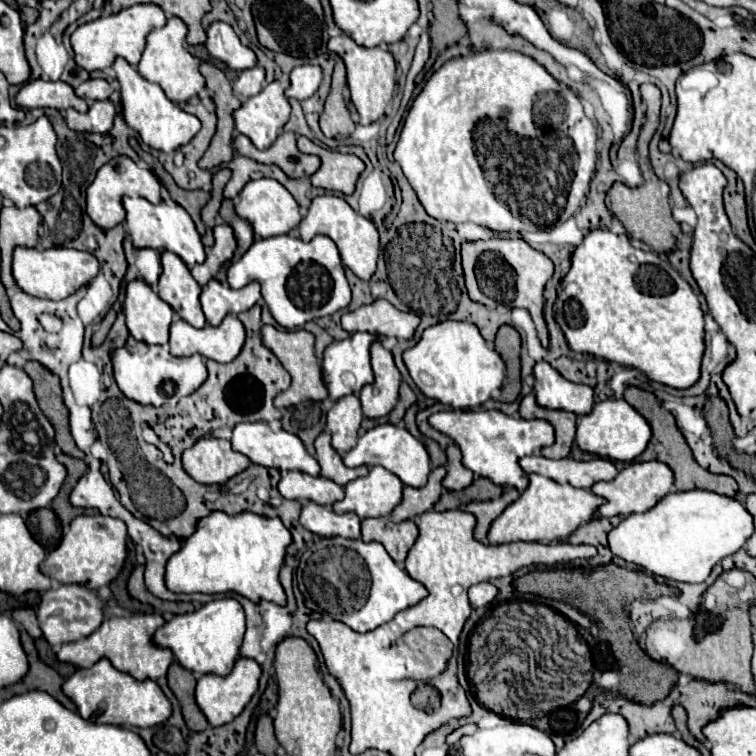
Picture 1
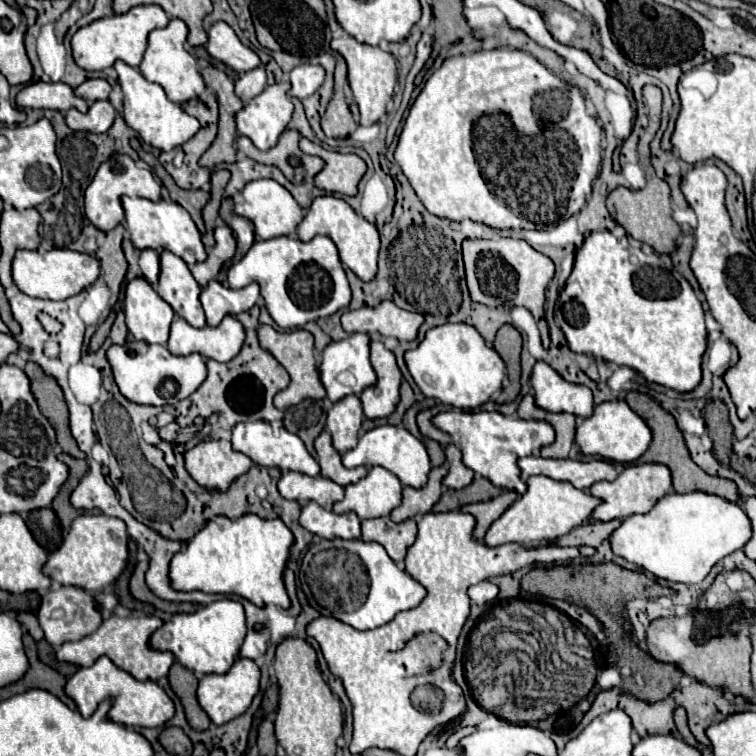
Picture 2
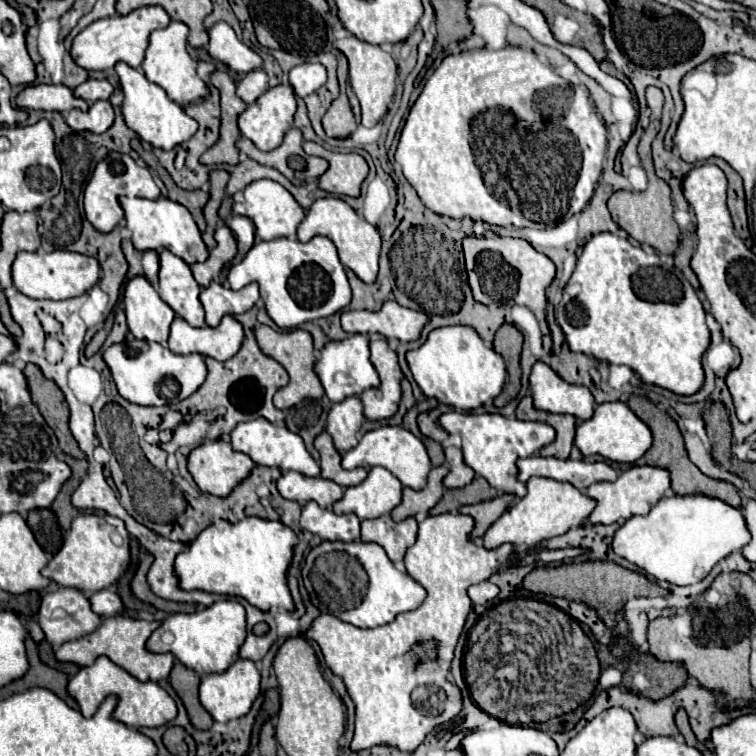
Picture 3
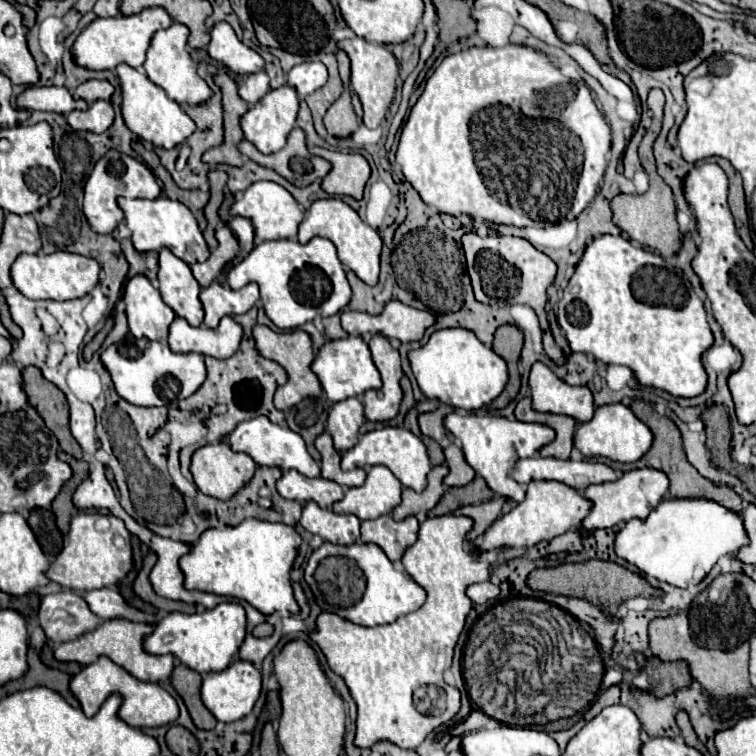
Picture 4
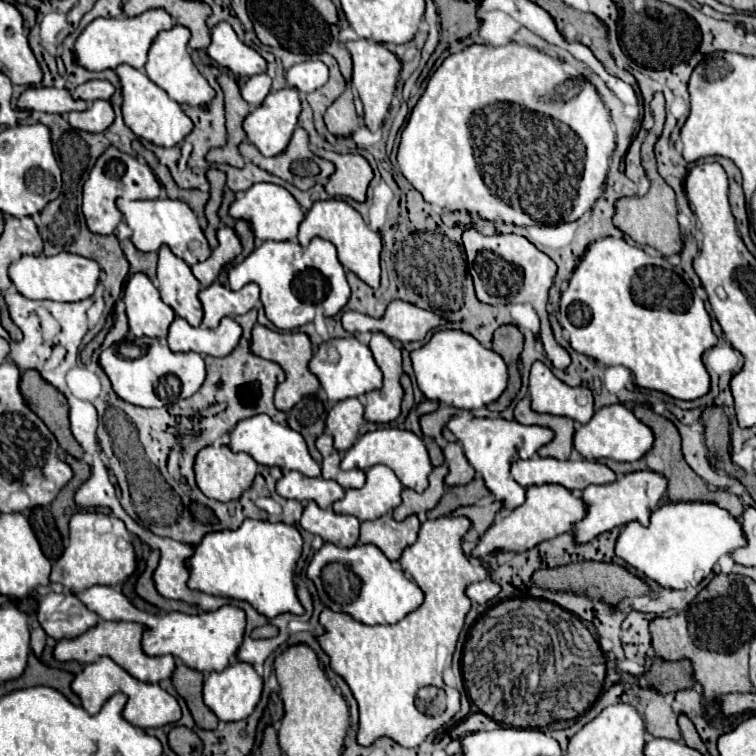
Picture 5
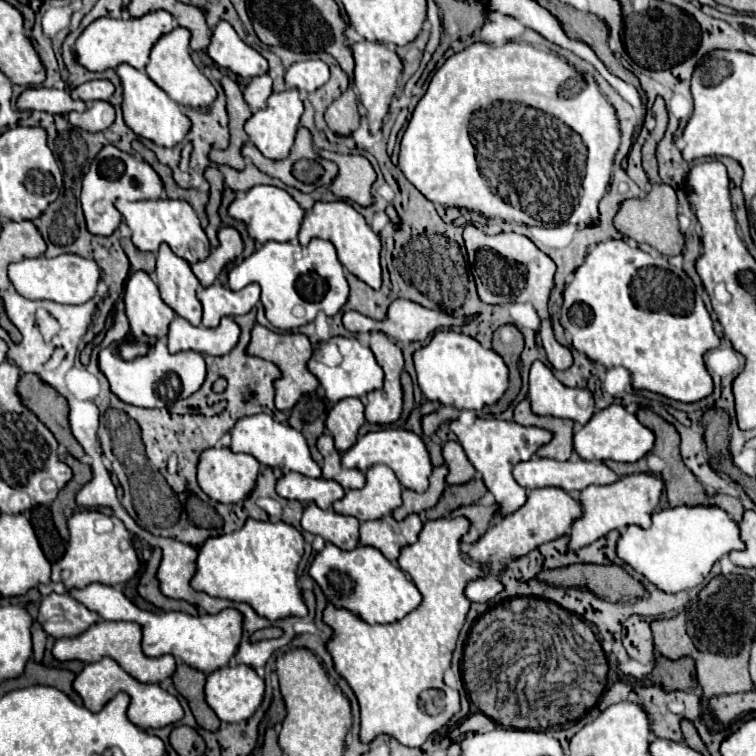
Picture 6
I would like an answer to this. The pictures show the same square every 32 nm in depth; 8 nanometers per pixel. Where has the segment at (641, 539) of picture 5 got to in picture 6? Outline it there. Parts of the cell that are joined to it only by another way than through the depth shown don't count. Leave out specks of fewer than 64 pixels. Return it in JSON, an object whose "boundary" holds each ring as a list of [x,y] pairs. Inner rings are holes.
{"boundary":[[[668,506],[652,514],[652,526],[640,528],[636,524],[630,524],[626,532],[618,538],[616,554],[626,564],[630,564],[636,572],[644,574],[650,582],[654,582],[664,592],[680,592],[692,586],[698,586],[712,570],[714,562],[718,562],[724,554],[730,554],[732,550],[742,550],[744,542],[740,538],[740,526],[718,506]]]}

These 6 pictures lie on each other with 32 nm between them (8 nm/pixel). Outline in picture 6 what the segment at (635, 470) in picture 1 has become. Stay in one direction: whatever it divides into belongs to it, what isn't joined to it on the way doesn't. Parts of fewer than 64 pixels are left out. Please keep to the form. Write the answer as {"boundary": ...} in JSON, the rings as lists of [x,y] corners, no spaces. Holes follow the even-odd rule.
{"boundary":[[[630,474],[622,476],[614,484],[608,486],[588,486],[580,494],[582,504],[582,518],[576,520],[570,528],[570,548],[578,550],[582,546],[592,544],[600,536],[608,534],[614,528],[626,528],[628,524],[638,524],[642,528],[650,526],[650,516],[658,506],[664,494],[664,480],[656,474]]]}

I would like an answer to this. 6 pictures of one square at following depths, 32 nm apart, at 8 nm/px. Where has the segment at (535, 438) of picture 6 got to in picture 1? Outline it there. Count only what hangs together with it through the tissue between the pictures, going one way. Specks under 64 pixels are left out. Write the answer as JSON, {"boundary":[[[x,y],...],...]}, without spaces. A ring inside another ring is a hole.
{"boundary":[[[444,410],[444,412],[432,414],[428,422],[432,428],[436,428],[438,432],[446,434],[448,438],[456,442],[456,446],[462,452],[462,464],[468,470],[492,480],[494,484],[514,486],[520,492],[526,490],[528,476],[520,468],[518,460],[554,442],[554,428],[546,420],[512,418],[504,414],[502,410],[480,410],[480,412]]]}

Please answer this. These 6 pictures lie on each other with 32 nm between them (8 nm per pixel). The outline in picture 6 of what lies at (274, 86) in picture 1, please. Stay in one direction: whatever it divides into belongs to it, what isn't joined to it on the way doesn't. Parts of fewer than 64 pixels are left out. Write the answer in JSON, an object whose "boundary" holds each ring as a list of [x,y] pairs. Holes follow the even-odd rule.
{"boundary":[[[284,90],[284,92],[272,92],[268,102],[266,102],[266,108],[260,108],[256,110],[248,120],[246,120],[246,134],[250,138],[250,142],[266,156],[266,158],[284,158],[288,156],[290,148],[292,148],[292,140],[294,140],[294,134],[296,134],[296,128],[298,128],[298,122],[300,122],[300,116],[302,116],[302,100],[298,96],[298,90]]]}

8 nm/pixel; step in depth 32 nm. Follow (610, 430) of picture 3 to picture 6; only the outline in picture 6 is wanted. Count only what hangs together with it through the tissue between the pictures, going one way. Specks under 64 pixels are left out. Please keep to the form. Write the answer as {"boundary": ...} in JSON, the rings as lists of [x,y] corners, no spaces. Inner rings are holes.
{"boundary":[[[612,404],[596,412],[588,424],[576,430],[574,434],[574,450],[584,460],[616,460],[616,462],[636,462],[646,456],[654,446],[652,430],[638,422],[634,414],[630,414],[624,406]]]}

